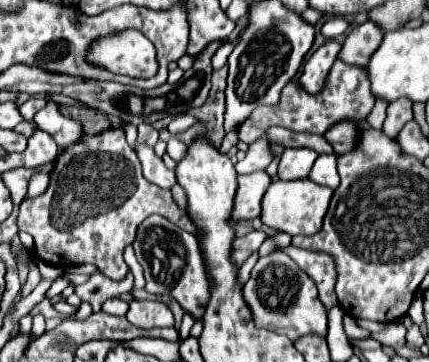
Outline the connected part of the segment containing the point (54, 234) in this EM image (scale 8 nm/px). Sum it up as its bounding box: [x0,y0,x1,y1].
[18,129,196,281]

